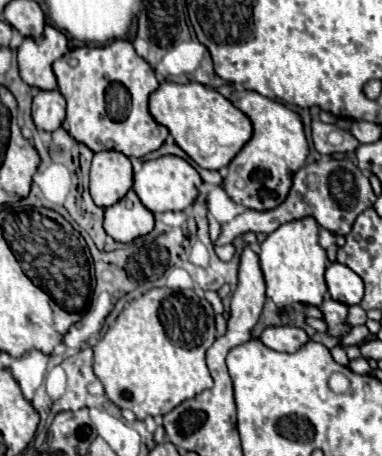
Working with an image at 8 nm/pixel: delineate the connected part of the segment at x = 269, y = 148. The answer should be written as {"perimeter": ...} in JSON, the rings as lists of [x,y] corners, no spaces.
{"perimeter":[[[234,90],[230,102],[252,120],[254,134],[228,164],[228,176],[224,178],[222,188],[234,204],[258,212],[272,210],[286,200],[292,186],[292,176],[304,166],[308,156],[308,142],[300,116],[290,108],[282,106],[280,102],[268,100],[258,92],[250,90]]]}

